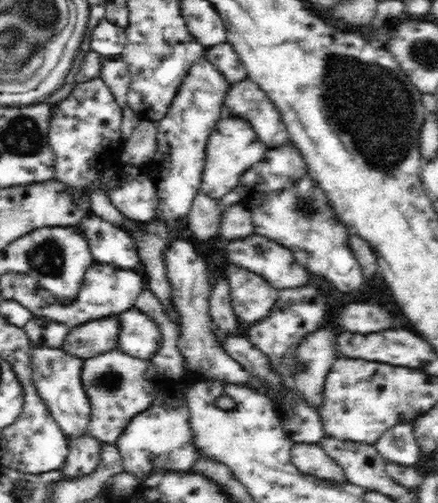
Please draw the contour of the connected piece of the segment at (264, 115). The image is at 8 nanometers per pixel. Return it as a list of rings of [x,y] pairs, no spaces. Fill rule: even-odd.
[[[248,77],[239,83],[231,84],[224,108],[226,116],[245,117],[259,140],[269,149],[289,142],[285,123],[275,103]]]

